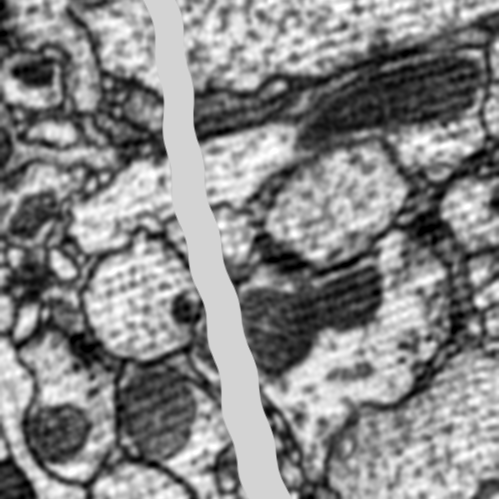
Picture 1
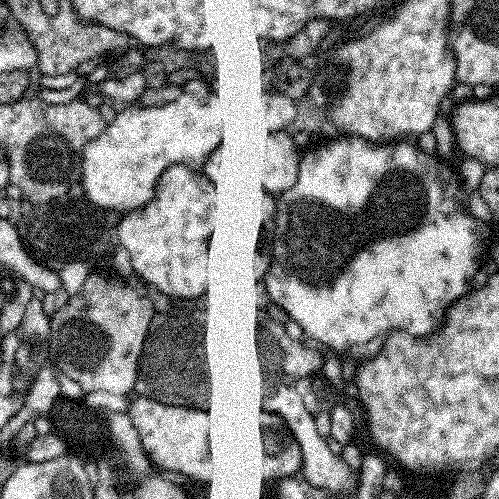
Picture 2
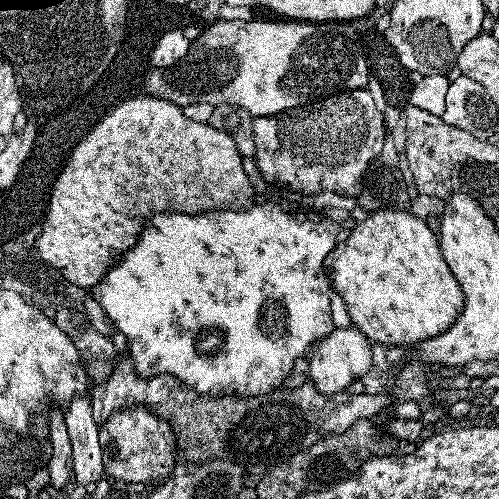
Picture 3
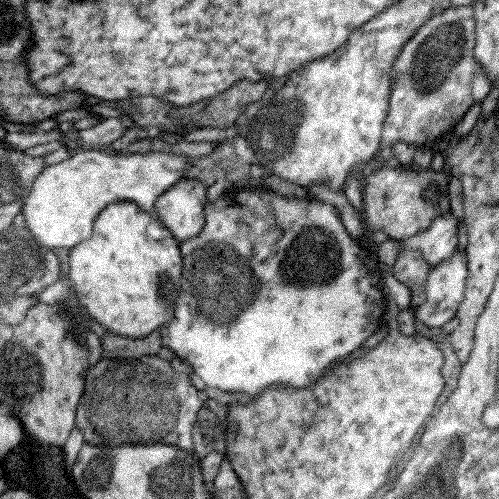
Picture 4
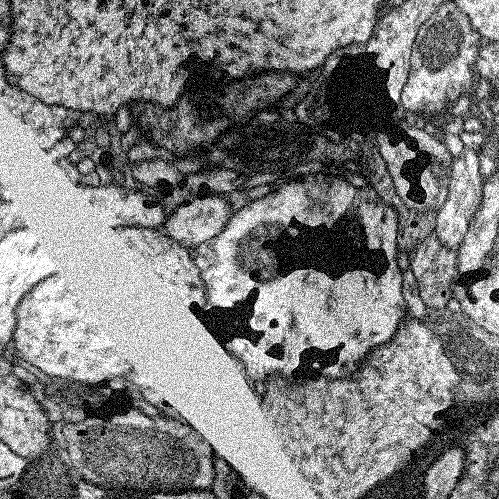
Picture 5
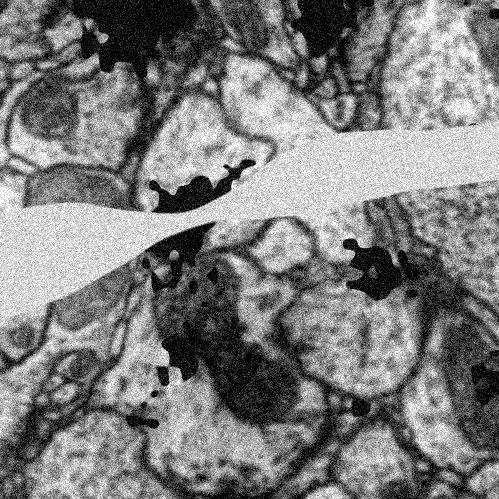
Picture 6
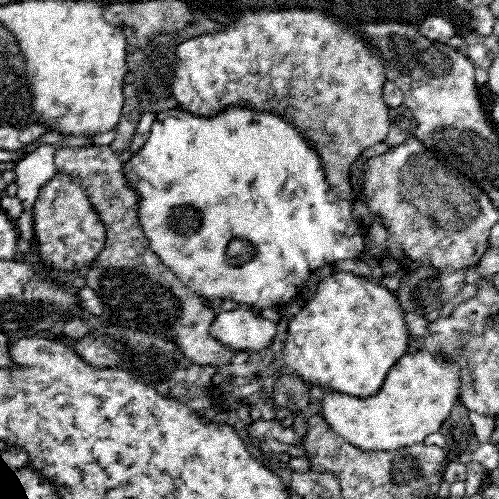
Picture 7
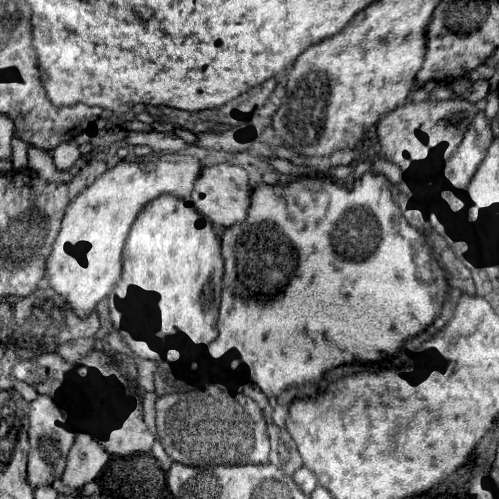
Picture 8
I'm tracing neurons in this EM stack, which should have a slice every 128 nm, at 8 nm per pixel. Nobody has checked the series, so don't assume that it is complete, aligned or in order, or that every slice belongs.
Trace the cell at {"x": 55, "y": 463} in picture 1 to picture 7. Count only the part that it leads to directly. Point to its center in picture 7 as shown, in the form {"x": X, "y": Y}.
{"x": 466, "y": 334}

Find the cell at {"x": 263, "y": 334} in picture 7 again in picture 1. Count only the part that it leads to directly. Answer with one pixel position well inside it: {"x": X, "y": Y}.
{"x": 228, "y": 230}

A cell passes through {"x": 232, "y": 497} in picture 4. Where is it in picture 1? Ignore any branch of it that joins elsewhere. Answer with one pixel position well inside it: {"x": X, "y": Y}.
{"x": 293, "y": 476}

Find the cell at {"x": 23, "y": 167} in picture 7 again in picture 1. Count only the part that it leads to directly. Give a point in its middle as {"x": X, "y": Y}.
{"x": 481, "y": 271}

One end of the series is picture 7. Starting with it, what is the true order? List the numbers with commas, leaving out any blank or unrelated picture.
7, 3, 5, 8, 4, 2, 6, 1

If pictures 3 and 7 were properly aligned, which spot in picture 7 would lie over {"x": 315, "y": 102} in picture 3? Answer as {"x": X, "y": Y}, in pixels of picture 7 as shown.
{"x": 454, "y": 178}

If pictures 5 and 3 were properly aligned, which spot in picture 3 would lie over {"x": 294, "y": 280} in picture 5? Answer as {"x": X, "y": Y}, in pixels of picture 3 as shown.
{"x": 242, "y": 284}

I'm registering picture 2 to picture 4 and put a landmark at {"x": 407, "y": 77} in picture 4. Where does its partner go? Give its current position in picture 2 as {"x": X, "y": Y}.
{"x": 482, "y": 17}

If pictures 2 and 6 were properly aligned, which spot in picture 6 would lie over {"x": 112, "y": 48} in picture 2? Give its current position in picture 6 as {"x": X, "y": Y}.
{"x": 358, "y": 62}

